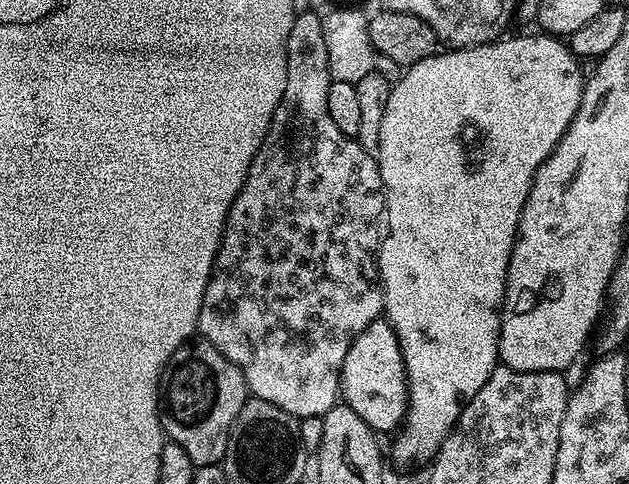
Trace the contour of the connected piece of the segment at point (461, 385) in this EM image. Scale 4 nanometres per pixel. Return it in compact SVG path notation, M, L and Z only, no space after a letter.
M540 34L541 36L513 36L510 40L506 38L498 38L491 44L477 44L473 48L454 48L452 50L438 50L432 56L423 58L419 62L408 65L404 69L405 72L389 89L389 97L387 98L387 111L383 113L383 122L379 130L379 142L377 143L377 165L381 171L381 187L385 193L385 215L384 223L389 223L389 233L386 234L385 240L380 241L379 247L375 252L377 262L377 275L381 285L381 298L383 301L383 316L389 321L389 325L395 330L397 341L401 347L403 354L403 362L405 363L405 380L409 384L409 407L405 410L405 418L400 428L396 429L393 440L393 456L401 464L413 464L416 460L432 461L436 457L440 446L444 439L447 438L452 431L457 417L467 407L473 396L484 383L491 378L492 371L499 365L499 338L501 337L501 309L505 303L505 279L507 278L507 270L509 269L509 259L511 258L511 250L513 243L517 237L517 227L519 226L519 218L523 214L523 206L527 202L527 194L533 185L533 176L539 170L541 163L553 153L553 148L561 141L563 134L567 130L567 126L573 120L574 114L579 110L579 102L581 101L581 89L583 87L583 72L581 76L582 65L579 63L578 57L573 55L573 51L569 49L568 43L564 39L558 38L552 34Z

